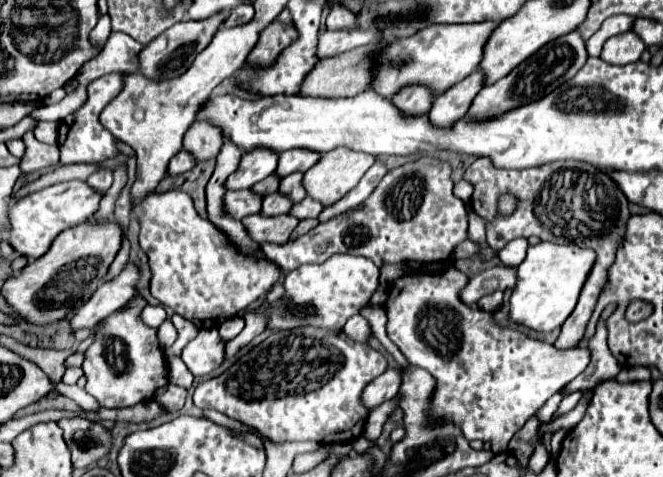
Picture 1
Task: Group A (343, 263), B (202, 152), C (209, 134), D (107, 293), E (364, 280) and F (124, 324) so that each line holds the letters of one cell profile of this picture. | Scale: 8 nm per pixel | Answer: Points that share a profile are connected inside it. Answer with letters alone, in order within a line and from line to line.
A E
B C
D
F

